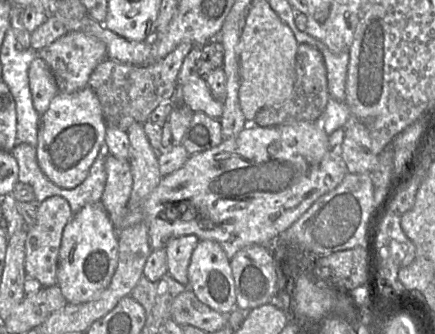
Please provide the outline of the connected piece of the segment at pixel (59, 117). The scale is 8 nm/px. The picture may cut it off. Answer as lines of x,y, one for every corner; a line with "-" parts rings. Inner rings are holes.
89,86
70,94
58,92
39,119
35,149
44,175
63,189
80,185
96,158
105,151
107,127
97,95

